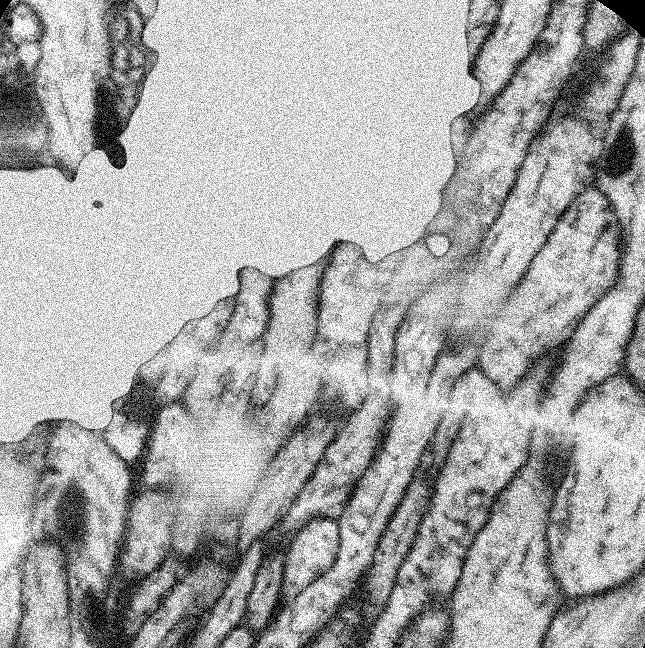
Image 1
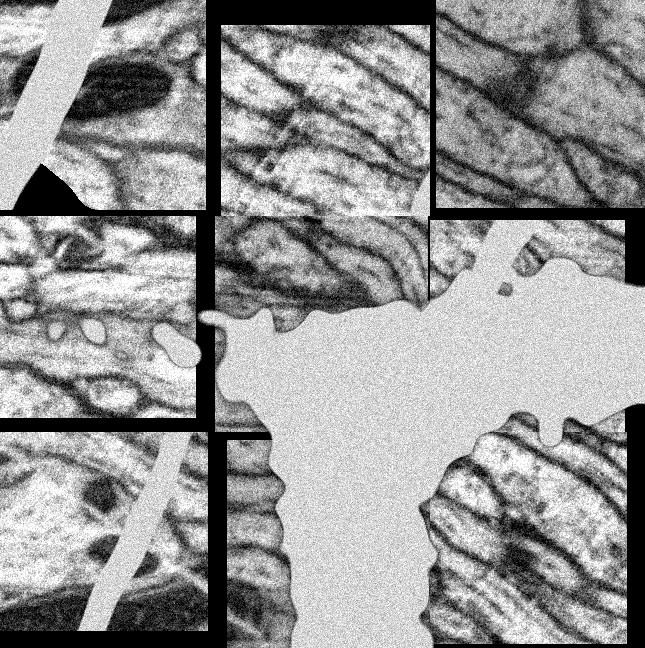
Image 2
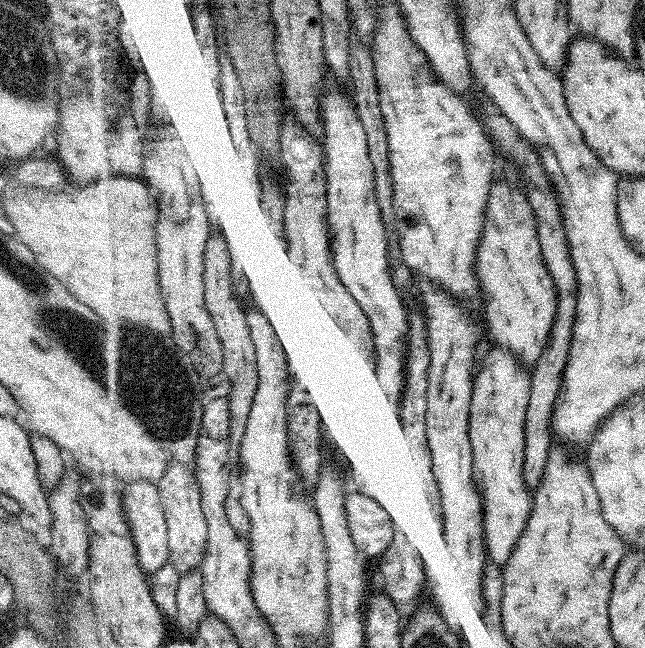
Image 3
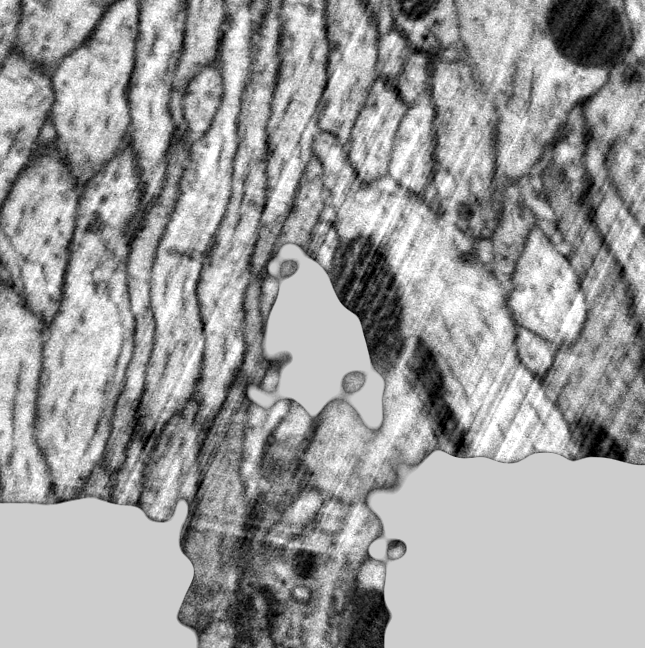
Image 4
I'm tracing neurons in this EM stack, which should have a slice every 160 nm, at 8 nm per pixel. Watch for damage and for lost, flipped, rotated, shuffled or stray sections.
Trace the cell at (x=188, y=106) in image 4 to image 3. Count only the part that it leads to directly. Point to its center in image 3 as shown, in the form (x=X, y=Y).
(x=371, y=524)

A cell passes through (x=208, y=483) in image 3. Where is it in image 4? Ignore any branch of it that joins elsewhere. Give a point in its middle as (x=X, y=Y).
(x=351, y=65)

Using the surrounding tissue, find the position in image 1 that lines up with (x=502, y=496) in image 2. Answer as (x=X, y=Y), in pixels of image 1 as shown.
(x=310, y=590)

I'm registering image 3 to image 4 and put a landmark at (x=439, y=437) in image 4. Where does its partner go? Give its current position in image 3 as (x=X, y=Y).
(x=54, y=276)

